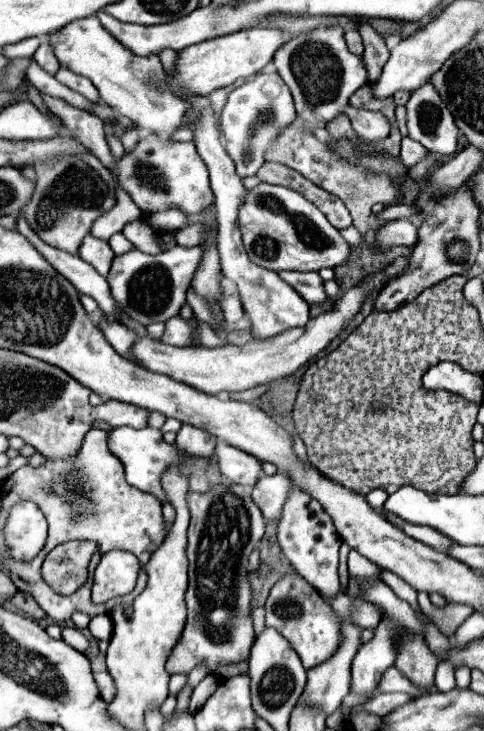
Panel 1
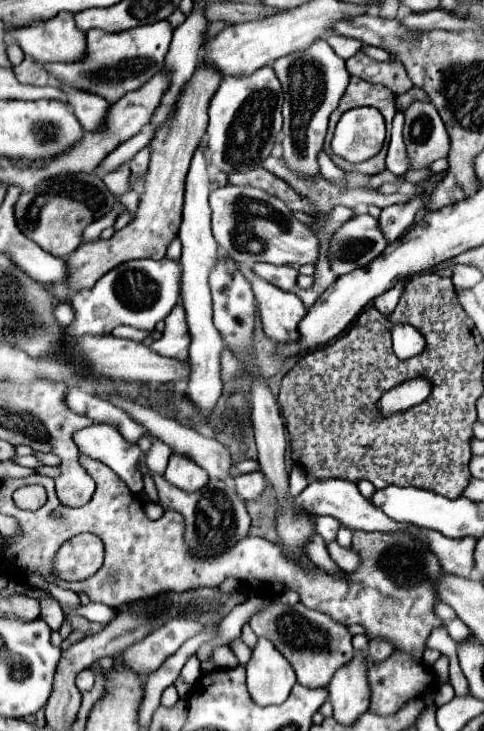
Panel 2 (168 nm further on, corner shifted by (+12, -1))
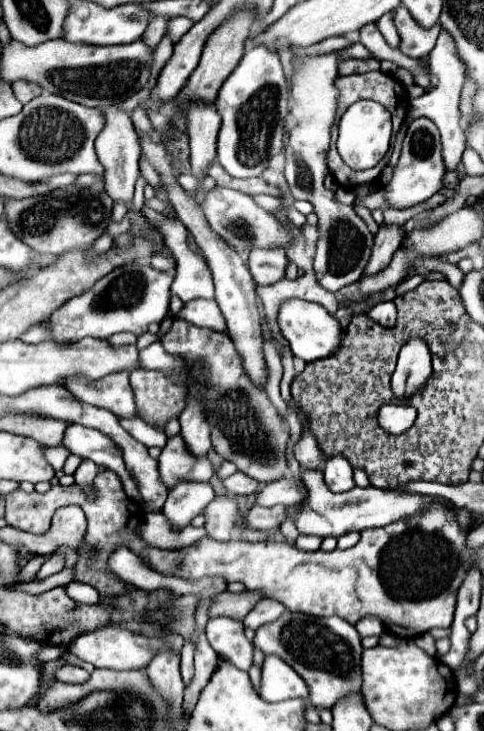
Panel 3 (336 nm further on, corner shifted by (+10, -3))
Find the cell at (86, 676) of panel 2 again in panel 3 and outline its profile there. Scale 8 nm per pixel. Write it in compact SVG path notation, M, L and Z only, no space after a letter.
M64 665L56 671L56 679L64 681L64 683L84 683L88 677L90 677L90 673L76 665Z

